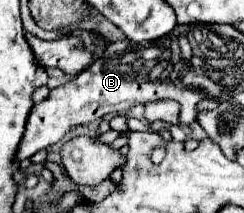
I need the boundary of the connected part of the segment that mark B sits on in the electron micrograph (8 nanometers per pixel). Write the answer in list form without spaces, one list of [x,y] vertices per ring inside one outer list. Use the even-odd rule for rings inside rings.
[[[129,40],[113,42],[105,48],[103,56],[99,60],[95,60],[87,70],[83,70],[73,82],[53,88],[45,102],[39,102],[31,108],[31,114],[27,118],[25,136],[17,150],[17,158],[21,158],[21,160],[31,158],[41,148],[47,148],[47,146],[59,142],[73,126],[89,124],[93,120],[103,118],[105,114],[117,114],[117,112],[129,110],[135,104],[147,104],[147,102],[157,102],[157,100],[175,100],[181,104],[179,122],[193,124],[197,118],[199,102],[189,102],[189,92],[197,92],[199,100],[207,98],[207,92],[203,88],[177,86],[169,80],[143,82],[143,80],[139,80],[139,74],[137,74],[137,58],[139,58],[139,44],[133,44]]]

